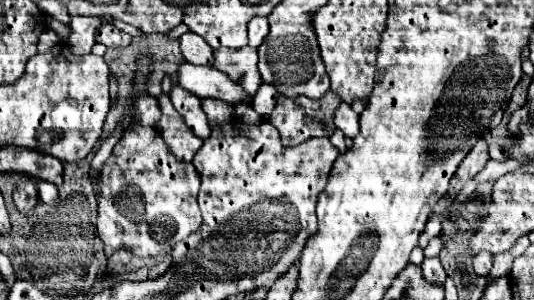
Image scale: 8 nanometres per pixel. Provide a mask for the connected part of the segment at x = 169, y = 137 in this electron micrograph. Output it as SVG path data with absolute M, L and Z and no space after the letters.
M162 95L158 99L162 117L156 123L158 133L164 137L164 143L168 145L168 149L172 149L172 155L180 161L192 161L192 157L196 155L196 151L202 147L202 139L198 139L190 127L184 123L182 115L178 115L178 111L174 109L172 101Z

